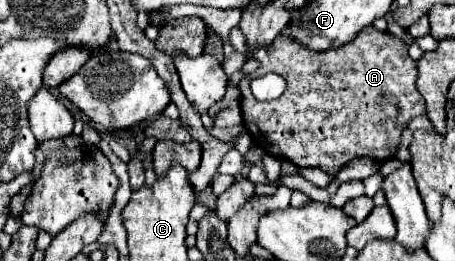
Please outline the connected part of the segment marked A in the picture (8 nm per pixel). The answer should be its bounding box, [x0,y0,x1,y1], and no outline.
[238,25,426,171]

